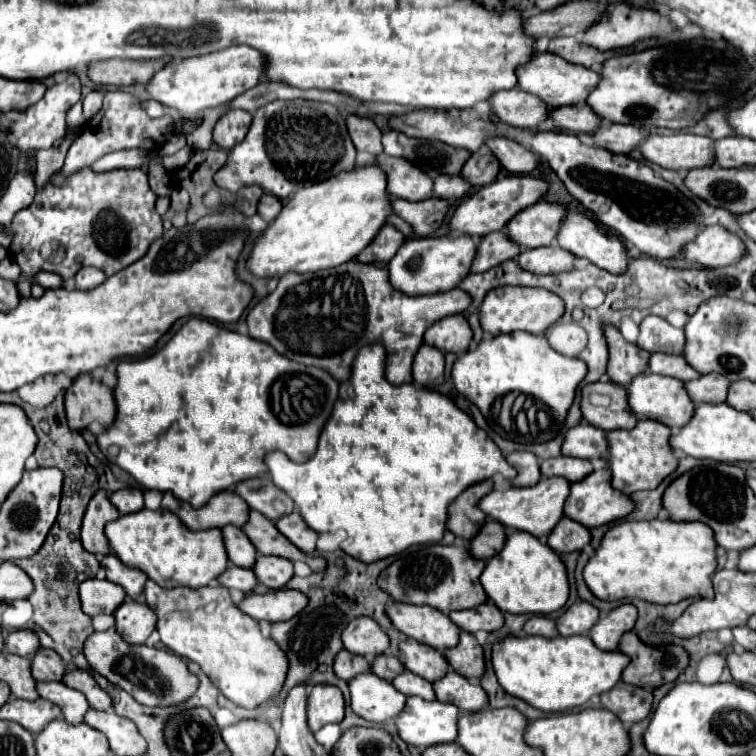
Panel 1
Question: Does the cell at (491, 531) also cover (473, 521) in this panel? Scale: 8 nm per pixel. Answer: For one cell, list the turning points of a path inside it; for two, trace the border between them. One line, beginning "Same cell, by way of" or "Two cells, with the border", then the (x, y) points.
Two cells, with the border (467, 544), (472, 538), (479, 535), (487, 519)

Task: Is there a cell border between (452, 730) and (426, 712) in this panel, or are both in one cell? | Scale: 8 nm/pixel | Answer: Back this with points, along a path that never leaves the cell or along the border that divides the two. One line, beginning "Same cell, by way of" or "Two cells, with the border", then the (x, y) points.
Same cell, by way of (439, 720)

